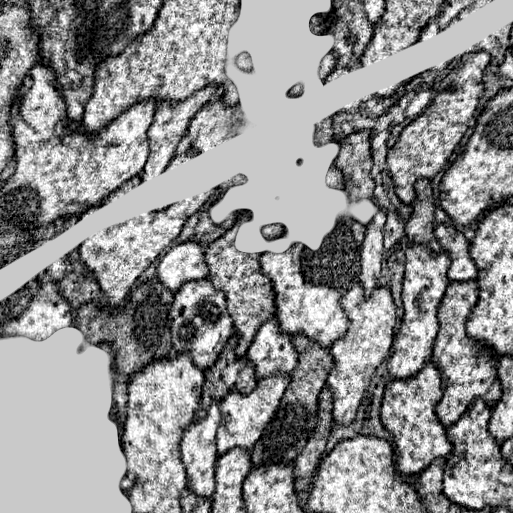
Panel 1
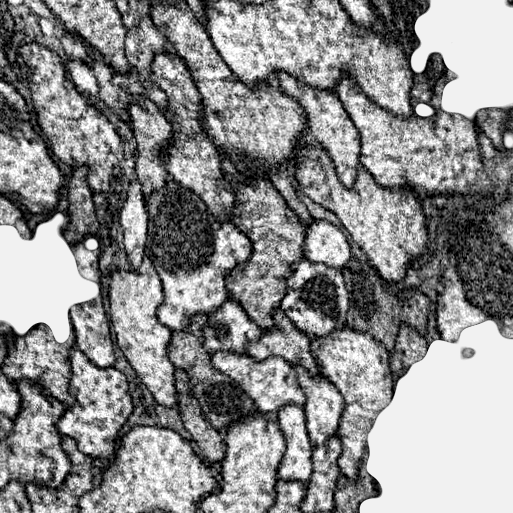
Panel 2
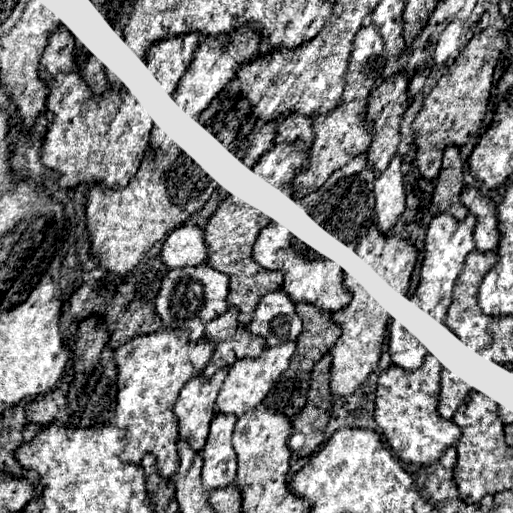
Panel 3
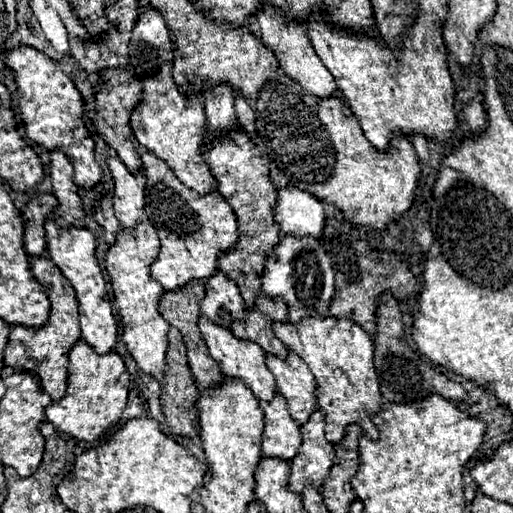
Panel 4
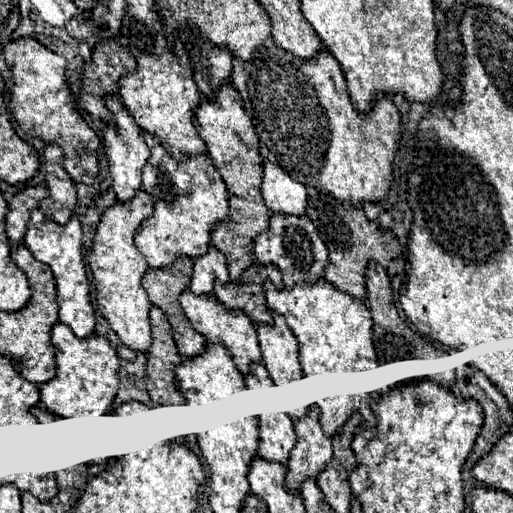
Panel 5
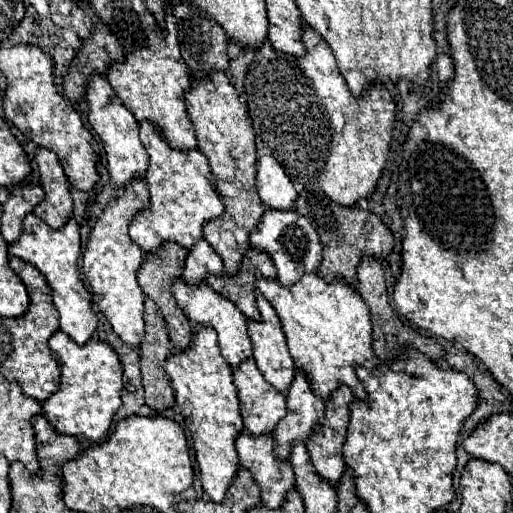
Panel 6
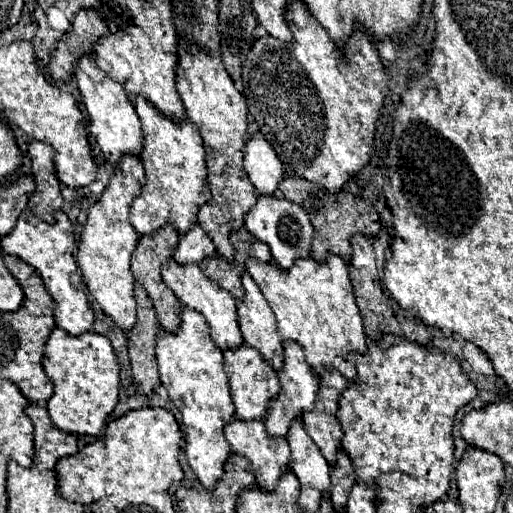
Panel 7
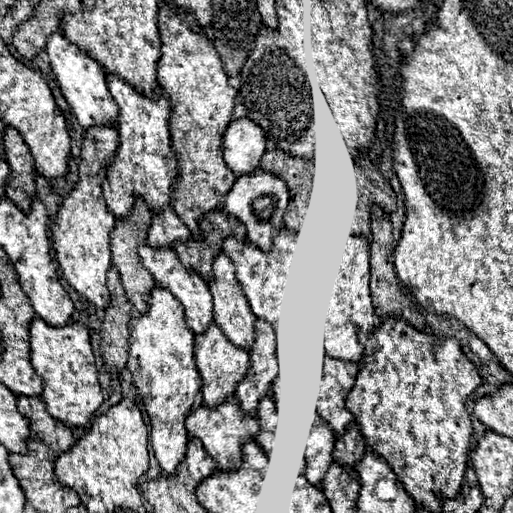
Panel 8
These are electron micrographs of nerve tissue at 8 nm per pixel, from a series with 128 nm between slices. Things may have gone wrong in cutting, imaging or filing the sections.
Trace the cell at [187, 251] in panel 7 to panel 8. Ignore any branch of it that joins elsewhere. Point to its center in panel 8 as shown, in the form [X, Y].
[166, 228]

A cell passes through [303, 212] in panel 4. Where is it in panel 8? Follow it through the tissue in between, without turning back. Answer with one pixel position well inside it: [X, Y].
[244, 142]

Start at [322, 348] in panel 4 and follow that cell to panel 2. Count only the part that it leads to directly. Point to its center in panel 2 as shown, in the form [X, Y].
[360, 367]

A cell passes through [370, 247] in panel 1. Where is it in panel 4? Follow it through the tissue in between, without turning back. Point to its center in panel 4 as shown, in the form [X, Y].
[129, 189]

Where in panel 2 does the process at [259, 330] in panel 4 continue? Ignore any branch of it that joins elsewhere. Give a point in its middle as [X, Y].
[281, 340]

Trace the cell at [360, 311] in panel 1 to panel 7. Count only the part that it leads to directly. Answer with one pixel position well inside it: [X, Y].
[108, 238]

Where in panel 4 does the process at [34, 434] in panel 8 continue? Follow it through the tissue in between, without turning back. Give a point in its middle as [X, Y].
[33, 508]

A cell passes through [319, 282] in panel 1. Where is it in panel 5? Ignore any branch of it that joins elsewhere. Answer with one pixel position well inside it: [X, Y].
[189, 198]

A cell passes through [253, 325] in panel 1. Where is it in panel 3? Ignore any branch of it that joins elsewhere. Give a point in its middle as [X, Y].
[230, 232]

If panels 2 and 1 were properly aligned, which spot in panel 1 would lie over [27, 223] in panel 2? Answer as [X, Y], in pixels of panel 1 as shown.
[479, 228]

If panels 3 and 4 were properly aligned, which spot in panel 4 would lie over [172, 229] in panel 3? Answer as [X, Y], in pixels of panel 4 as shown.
[325, 202]

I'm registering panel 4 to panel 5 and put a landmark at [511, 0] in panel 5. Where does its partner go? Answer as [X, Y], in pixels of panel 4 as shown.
[511, 8]

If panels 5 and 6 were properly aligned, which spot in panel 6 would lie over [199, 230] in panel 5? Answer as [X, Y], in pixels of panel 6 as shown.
[201, 238]

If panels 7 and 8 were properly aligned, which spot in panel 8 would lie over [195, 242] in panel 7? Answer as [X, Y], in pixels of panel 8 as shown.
[177, 242]

